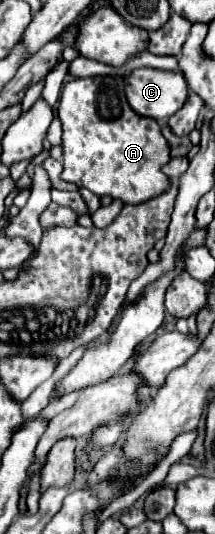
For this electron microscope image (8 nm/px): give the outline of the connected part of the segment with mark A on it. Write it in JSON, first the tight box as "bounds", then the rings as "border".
{"bounds":[57,76,171,204],"border":[[[117,76],[67,82],[57,104],[57,116],[63,126],[63,180],[89,188],[97,196],[121,198],[127,204],[147,202],[171,184],[161,172],[171,160],[167,140],[155,120],[133,112]]]}

